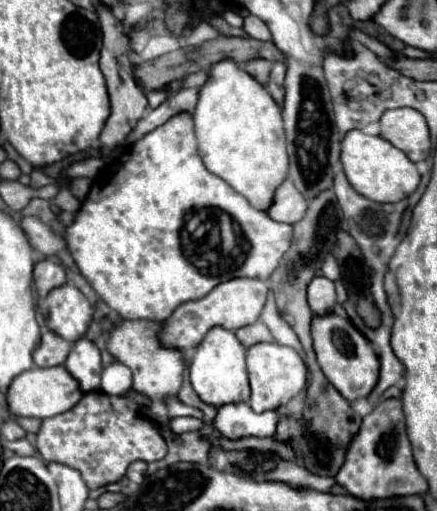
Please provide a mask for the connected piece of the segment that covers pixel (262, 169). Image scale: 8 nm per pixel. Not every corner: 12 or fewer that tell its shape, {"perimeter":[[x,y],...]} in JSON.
{"perimeter":[[234,59],[194,111],[206,169],[266,211],[286,179],[282,109]]}

